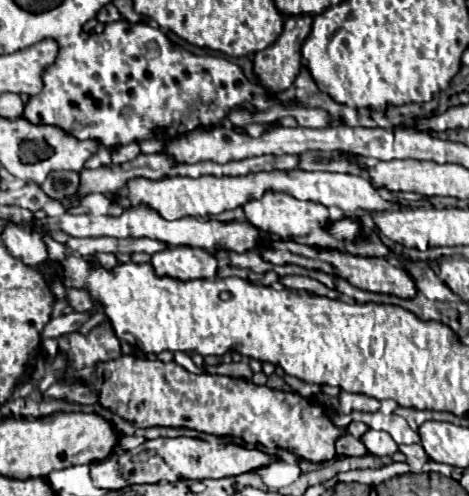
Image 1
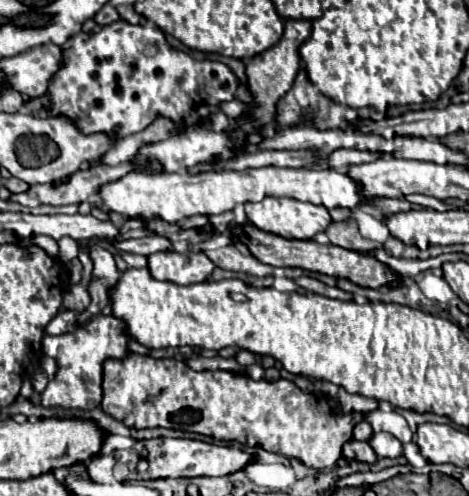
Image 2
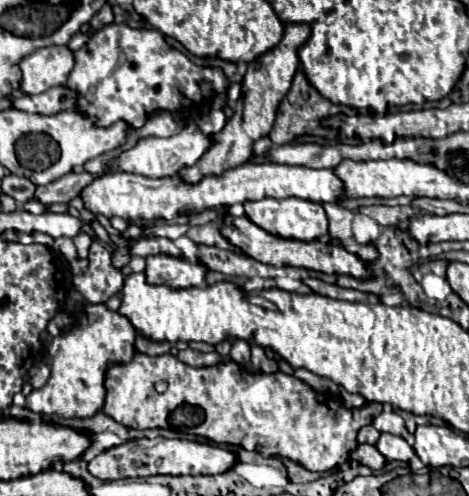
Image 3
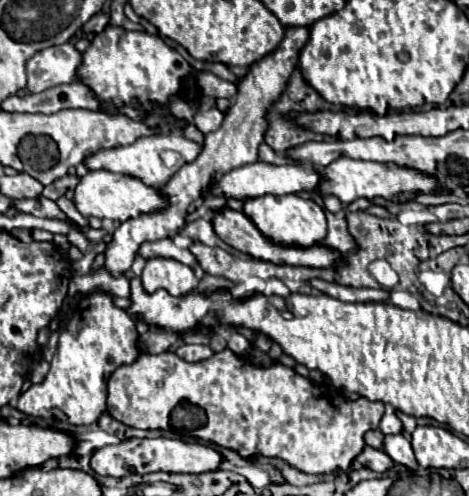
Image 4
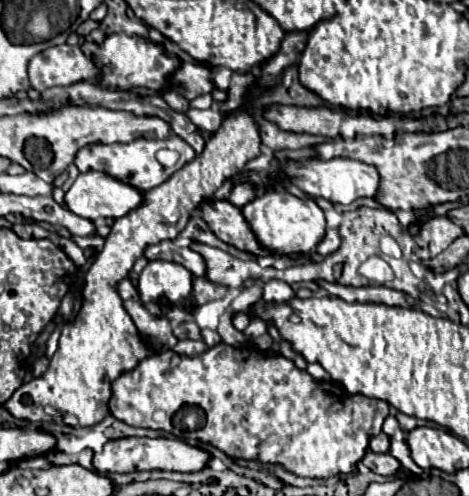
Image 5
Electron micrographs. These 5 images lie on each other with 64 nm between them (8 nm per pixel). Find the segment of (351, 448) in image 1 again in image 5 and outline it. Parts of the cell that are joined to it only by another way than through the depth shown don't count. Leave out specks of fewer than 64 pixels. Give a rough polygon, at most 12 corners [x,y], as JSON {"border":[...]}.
{"border":[[368,452],[362,462],[372,472],[394,476],[400,462],[392,454]]}

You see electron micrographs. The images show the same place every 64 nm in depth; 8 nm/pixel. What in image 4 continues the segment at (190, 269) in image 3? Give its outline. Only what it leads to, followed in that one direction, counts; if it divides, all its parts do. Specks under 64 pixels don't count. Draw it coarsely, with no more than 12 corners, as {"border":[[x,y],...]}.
{"border":[[152,258],[142,272],[146,292],[186,296],[198,286],[194,270]]}

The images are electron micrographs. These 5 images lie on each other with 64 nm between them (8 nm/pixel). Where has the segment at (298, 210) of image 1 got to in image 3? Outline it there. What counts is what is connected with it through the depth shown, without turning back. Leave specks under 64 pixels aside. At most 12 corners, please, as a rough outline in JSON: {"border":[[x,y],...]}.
{"border":[[264,198],[246,216],[278,238],[312,242],[328,232],[322,204]]}

